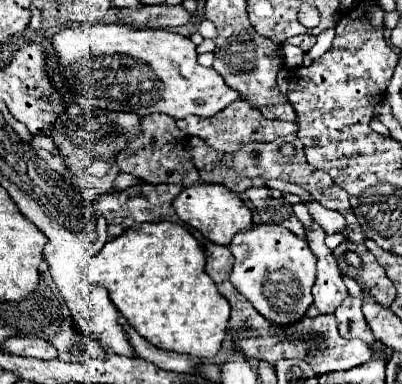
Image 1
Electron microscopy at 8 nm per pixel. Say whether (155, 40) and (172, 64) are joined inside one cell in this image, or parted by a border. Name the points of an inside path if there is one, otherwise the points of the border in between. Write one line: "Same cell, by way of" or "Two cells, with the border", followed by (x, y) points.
Same cell, by way of (165, 55)

